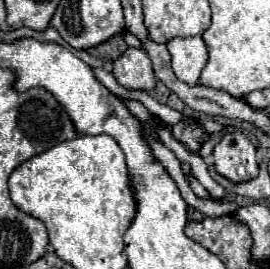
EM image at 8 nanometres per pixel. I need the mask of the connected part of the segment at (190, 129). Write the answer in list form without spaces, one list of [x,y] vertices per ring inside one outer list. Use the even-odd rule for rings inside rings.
[[[178,122],[172,126],[172,134],[176,140],[180,140],[190,152],[196,152],[200,148],[200,142],[208,138],[208,134],[196,126],[196,124],[186,124],[186,122]]]

